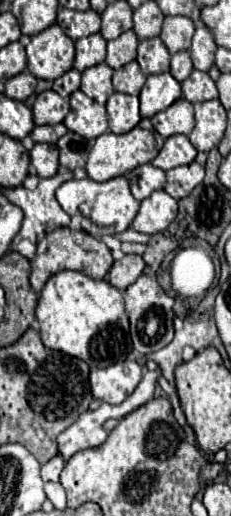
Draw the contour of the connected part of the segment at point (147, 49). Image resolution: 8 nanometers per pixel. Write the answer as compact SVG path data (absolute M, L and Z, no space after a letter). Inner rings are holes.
M148 38L138 42L138 64L146 76L170 70L170 52L160 38Z

